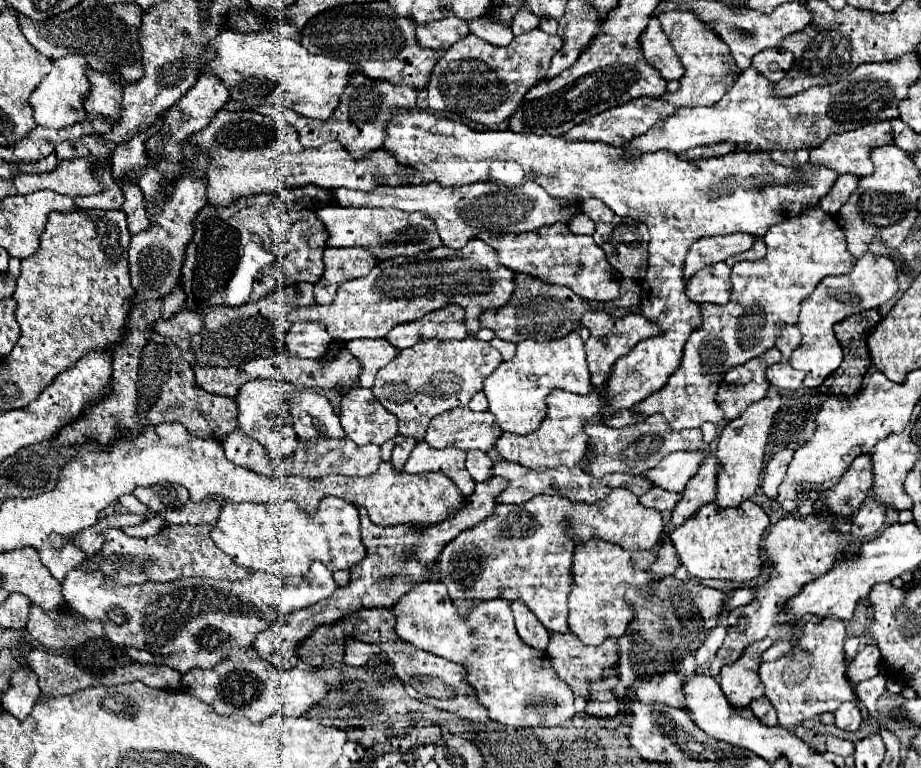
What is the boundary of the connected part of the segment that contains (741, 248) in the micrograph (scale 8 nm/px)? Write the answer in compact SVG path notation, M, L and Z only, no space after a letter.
M734 233L726 237L704 237L692 245L686 257L686 267L684 267L684 279L692 277L698 269L706 265L714 265L718 261L726 261L730 255L744 253L752 247L754 237L748 233Z

